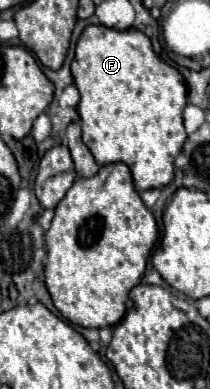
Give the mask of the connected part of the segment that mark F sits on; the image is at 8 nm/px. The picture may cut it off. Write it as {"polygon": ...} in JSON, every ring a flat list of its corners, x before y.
{"polygon":[[90,24,76,44,72,78,80,90,82,140,96,162,100,166,110,162,128,164,138,192,170,184,174,160,186,142,182,124,186,82,176,68,154,54,150,38,134,28,122,32]]}

